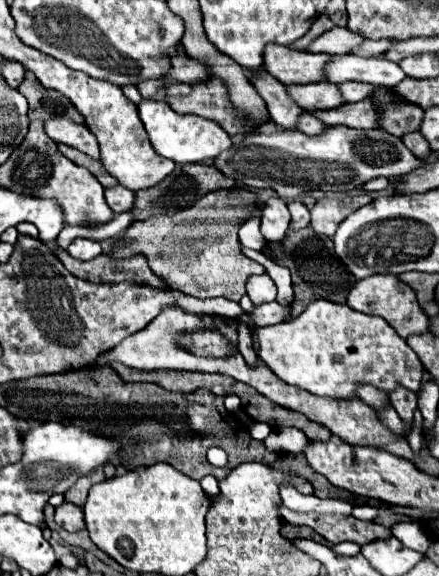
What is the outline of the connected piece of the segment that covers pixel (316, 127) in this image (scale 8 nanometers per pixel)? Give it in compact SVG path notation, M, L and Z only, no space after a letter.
M303 113L303 115L299 117L299 127L297 127L297 129L303 131L305 135L321 135L321 133L327 129L327 125L321 123L315 115Z

